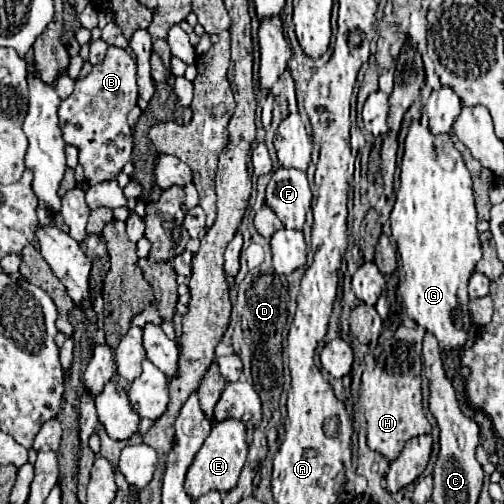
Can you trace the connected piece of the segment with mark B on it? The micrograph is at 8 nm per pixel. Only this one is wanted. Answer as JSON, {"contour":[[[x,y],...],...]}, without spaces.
{"contour":[[[109,46],[105,60],[95,64],[85,78],[75,80],[73,94],[59,106],[63,140],[79,148],[79,162],[85,168],[87,184],[115,178],[131,160],[133,138],[127,124],[127,114],[137,104],[135,72],[135,60],[123,48]]]}

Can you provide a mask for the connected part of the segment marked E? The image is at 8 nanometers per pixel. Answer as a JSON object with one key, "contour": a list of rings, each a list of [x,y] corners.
{"contour":[[[223,420],[215,422],[211,428],[211,434],[207,436],[205,444],[197,452],[193,464],[189,466],[187,478],[185,478],[185,492],[197,500],[199,496],[219,490],[219,492],[229,492],[235,488],[237,478],[241,474],[241,468],[247,460],[247,442],[245,442],[245,426],[239,420]]]}

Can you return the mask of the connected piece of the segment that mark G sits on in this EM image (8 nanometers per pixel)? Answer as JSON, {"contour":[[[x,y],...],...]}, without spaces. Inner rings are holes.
{"contour":[[[423,118],[409,126],[391,230],[403,258],[405,282],[399,292],[409,318],[431,332],[443,352],[457,354],[473,326],[467,282],[481,260],[477,212],[471,174],[451,136],[431,134]]]}

